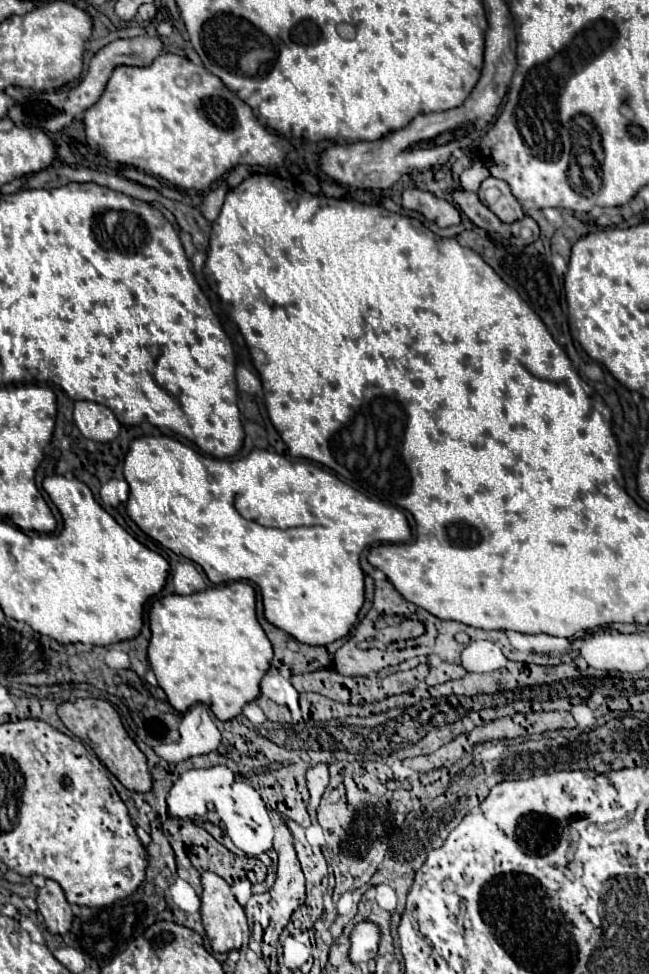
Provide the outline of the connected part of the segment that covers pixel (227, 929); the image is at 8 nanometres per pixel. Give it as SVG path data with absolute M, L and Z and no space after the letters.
M202 872L202 896L200 898L202 898L202 906L200 906L202 924L204 924L206 936L210 938L210 946L214 952L228 952L232 948L240 950L242 944L248 944L250 928L246 922L244 908L238 904L236 896L232 894L224 878L220 878L214 872Z

